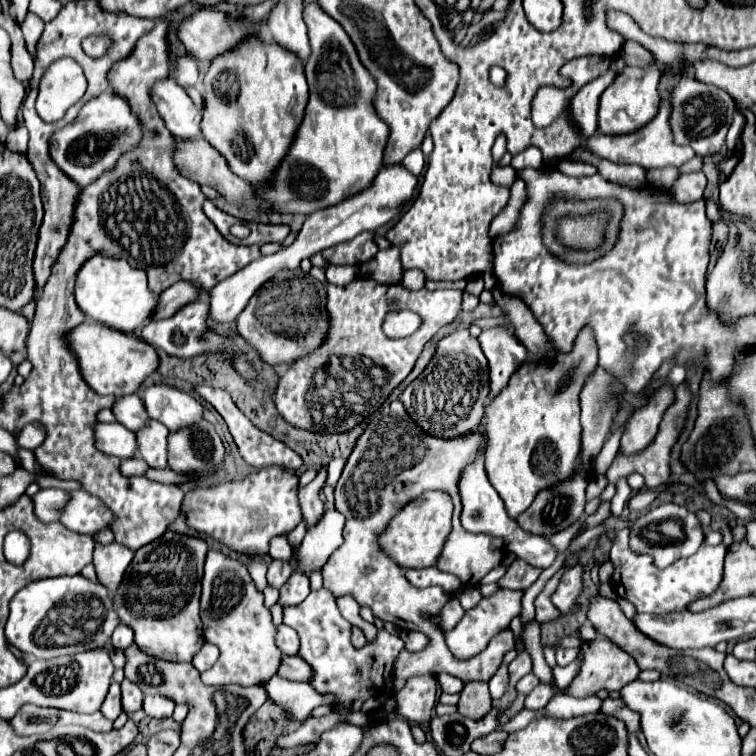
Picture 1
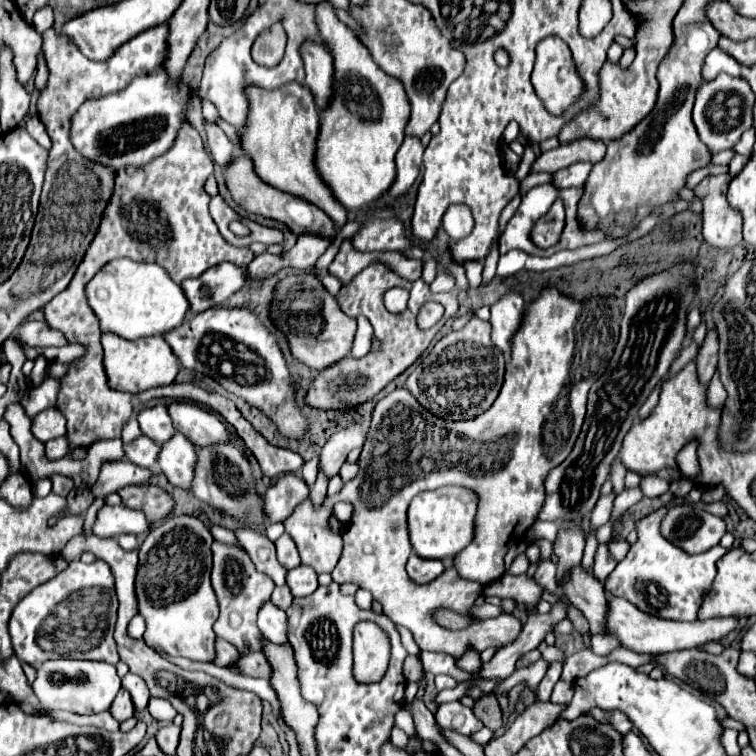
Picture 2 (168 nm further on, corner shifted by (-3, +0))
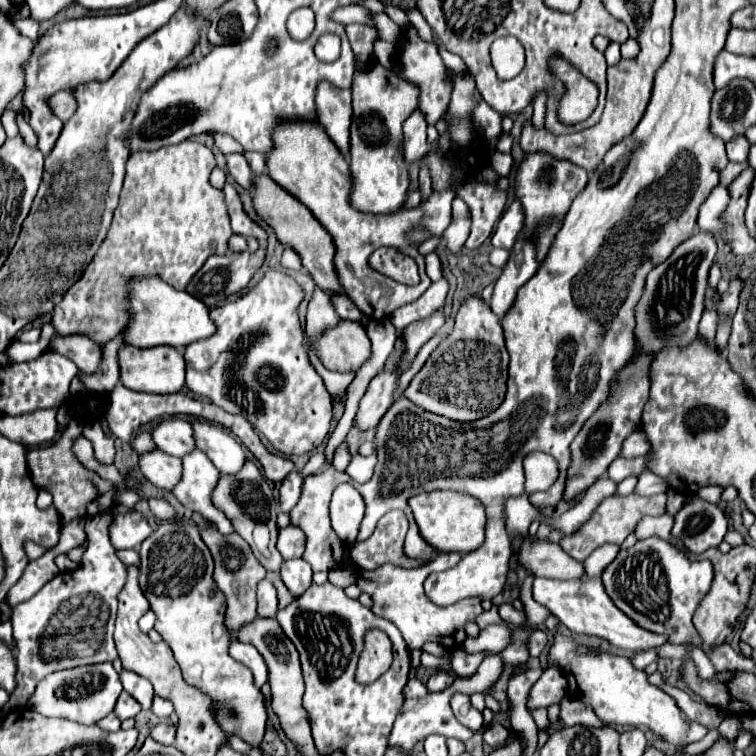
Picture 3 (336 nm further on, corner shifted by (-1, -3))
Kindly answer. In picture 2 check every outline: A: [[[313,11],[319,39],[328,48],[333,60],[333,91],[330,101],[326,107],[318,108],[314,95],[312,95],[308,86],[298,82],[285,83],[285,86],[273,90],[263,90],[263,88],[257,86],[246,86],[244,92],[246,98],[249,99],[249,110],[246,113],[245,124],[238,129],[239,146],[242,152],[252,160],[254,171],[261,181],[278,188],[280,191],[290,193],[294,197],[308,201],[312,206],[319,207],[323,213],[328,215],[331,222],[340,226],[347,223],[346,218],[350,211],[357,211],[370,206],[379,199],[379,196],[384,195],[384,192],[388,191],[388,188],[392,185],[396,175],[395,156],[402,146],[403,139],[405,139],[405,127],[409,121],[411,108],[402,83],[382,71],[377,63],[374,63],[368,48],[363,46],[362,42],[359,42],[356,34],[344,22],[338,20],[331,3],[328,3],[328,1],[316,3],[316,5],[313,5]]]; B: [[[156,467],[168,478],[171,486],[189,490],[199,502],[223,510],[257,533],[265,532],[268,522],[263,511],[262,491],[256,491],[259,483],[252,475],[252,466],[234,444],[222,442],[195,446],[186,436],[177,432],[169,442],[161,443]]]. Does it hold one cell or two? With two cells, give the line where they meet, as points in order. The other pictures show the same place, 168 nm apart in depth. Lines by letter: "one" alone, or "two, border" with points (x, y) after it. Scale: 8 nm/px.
A: two, border (319, 108), (313, 165), (319, 179), (348, 212)
B: two, border (195, 446), (196, 461), (193, 466), (190, 490)

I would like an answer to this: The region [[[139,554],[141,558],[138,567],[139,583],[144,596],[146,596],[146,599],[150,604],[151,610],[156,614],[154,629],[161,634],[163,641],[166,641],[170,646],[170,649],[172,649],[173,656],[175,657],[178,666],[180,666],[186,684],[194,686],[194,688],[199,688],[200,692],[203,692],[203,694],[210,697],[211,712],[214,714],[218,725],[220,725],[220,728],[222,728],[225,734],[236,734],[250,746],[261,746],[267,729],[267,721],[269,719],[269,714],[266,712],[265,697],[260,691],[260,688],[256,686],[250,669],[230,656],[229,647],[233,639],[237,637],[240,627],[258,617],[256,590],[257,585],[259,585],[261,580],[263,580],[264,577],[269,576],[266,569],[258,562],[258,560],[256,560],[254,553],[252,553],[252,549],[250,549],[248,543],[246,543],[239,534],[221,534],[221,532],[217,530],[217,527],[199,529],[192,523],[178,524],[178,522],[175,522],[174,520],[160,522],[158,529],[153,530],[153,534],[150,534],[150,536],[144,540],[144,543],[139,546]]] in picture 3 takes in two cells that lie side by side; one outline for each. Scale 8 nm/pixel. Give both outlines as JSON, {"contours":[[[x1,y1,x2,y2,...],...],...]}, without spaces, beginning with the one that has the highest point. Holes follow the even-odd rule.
{"contours":[[[174,520,160,522,158,529,153,530,153,534,139,546,139,554,139,583,151,610,156,614,154,629,172,649,186,684,199,688,200,692,210,697,211,712,225,734,236,734,250,746,261,746,269,719,265,697,256,686,250,669,230,656,229,647,234,637,225,624,226,597,214,581,214,561,199,528,192,523,178,524]],[[217,527,199,529,199,531,214,561,214,581,226,597,227,611,225,624,229,633,236,638,240,627,258,617,257,585,259,585,264,577,268,577,269,575,264,566,254,557,254,553,252,553,252,549,250,549,248,543,239,534,221,534,217,530]]]}

